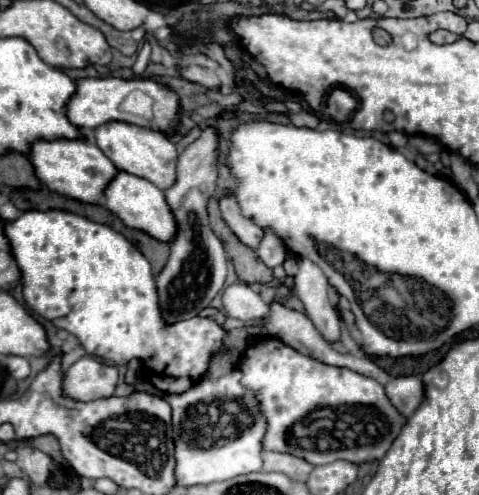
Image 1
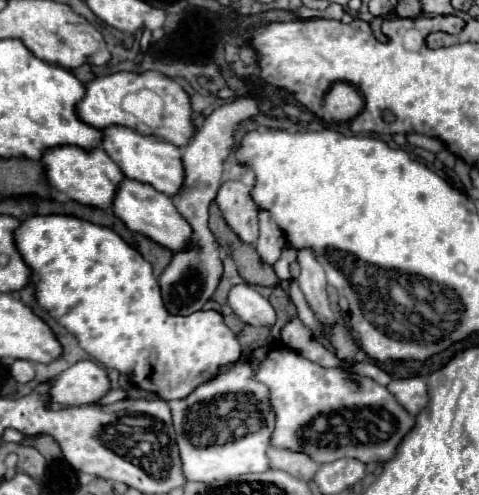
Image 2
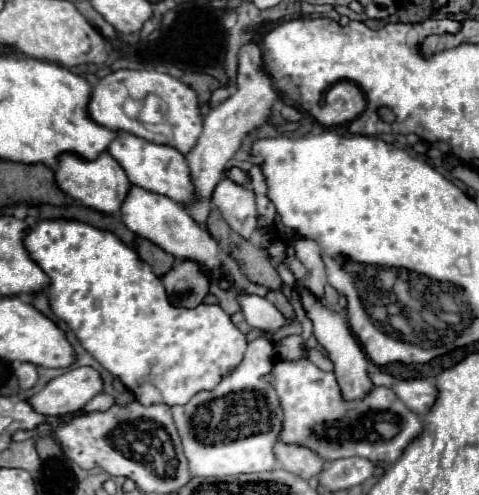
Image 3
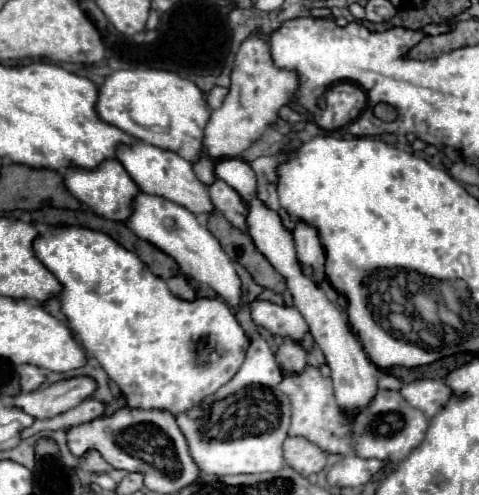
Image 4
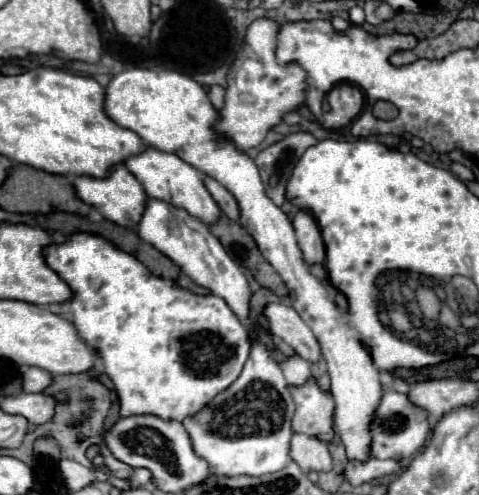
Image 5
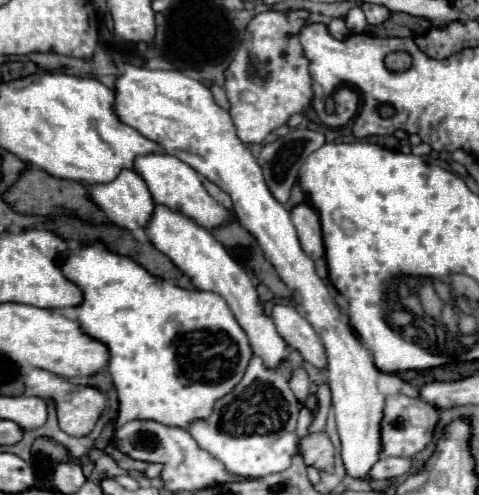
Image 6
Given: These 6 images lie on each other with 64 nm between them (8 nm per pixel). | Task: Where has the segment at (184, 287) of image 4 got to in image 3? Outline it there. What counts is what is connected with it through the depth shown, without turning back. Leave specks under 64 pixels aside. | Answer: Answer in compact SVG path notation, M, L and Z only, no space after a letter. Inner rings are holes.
M176 260L170 272L162 276L168 300L172 306L196 308L210 290L210 276L196 260Z

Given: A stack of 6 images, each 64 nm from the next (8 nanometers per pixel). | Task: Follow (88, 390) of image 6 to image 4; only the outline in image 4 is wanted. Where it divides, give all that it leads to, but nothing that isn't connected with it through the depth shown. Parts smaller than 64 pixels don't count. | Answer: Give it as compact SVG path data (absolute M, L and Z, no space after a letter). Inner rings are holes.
M22 364L22 366L16 366L16 372L20 376L22 392L32 392L32 390L40 388L40 384L44 382L44 372L38 366Z

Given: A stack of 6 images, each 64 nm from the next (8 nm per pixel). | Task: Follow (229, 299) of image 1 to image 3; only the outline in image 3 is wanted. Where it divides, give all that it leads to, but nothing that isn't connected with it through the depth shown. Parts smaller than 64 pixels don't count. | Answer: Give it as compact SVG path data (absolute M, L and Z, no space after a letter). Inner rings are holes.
M238 292L236 300L238 300L238 306L240 306L240 312L244 314L246 322L252 328L276 332L286 322L284 316L280 314L280 310L274 304L270 304L266 298L262 298L262 296Z

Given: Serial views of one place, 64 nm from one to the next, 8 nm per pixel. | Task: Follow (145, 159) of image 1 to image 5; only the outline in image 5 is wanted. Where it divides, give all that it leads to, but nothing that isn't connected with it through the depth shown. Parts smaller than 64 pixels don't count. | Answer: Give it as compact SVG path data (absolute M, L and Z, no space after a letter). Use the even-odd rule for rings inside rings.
M150 146L150 148L144 148L140 154L128 156L124 160L124 166L140 180L140 184L144 186L144 192L150 198L158 198L158 200L164 200L164 202L168 202L172 206L184 208L186 212L190 212L192 216L196 216L204 224L212 224L214 220L218 220L220 208L212 200L208 190L204 188L200 172L196 168L192 168L190 164L186 164L184 160L180 160L176 154L160 152L160 150Z

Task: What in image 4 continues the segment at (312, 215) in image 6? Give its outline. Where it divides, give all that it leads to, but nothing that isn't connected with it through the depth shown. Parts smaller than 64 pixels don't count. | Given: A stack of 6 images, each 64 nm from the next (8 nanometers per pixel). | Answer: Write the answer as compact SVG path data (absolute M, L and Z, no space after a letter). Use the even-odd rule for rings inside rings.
M296 224L294 228L294 246L296 256L302 264L312 266L316 284L324 282L324 246L314 228L306 224Z

